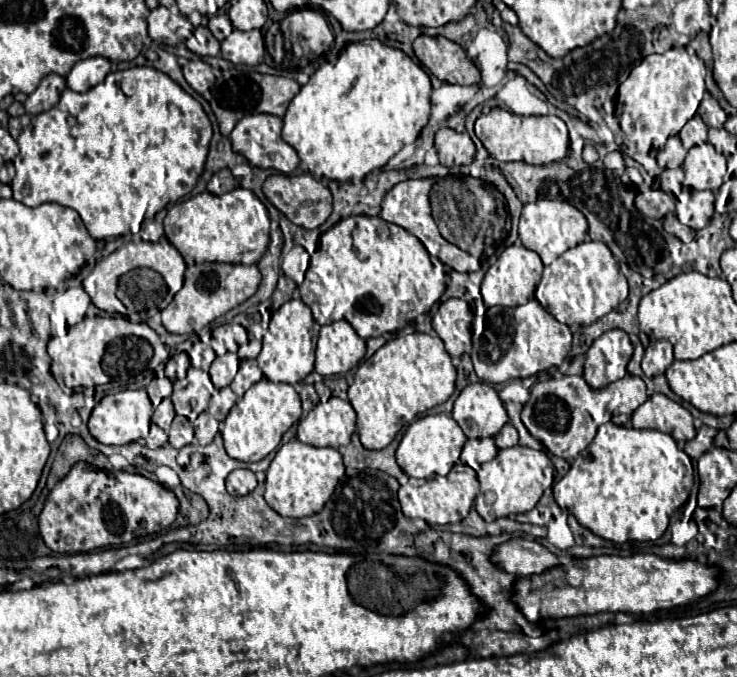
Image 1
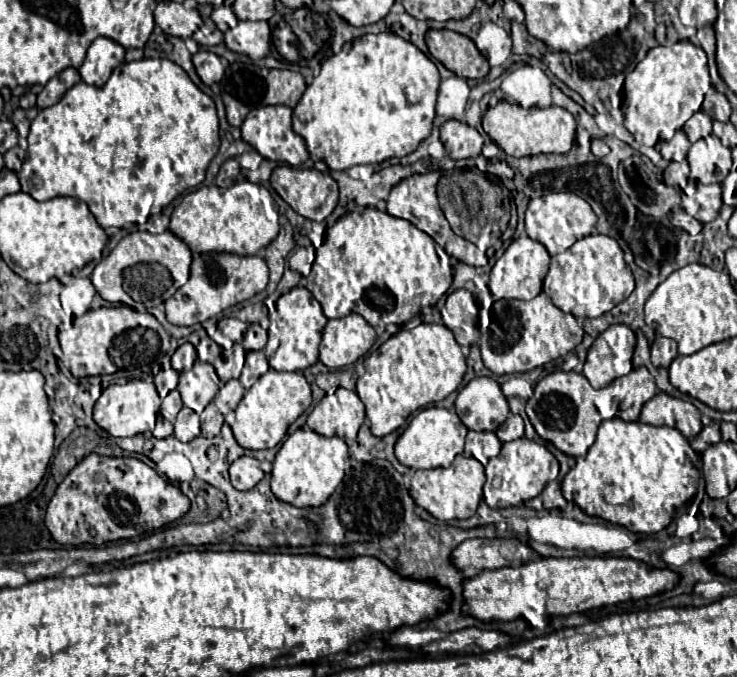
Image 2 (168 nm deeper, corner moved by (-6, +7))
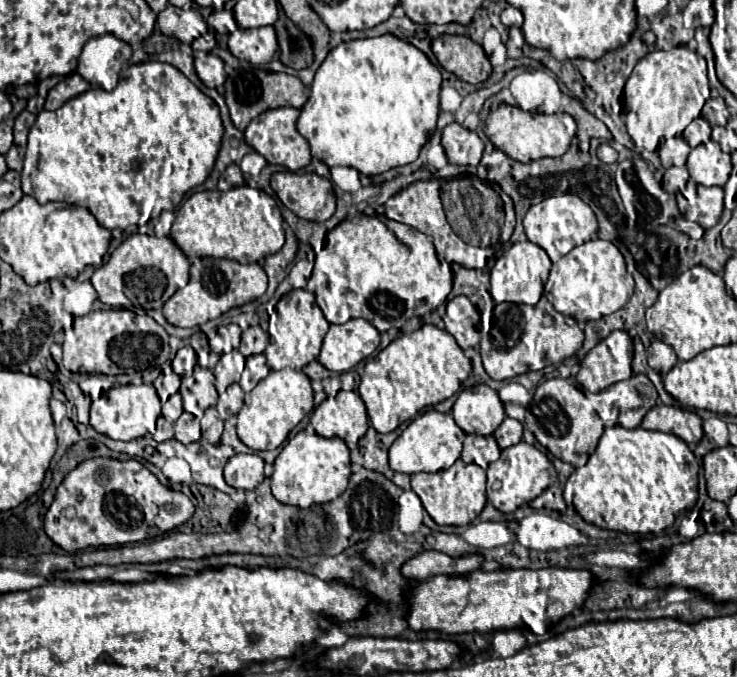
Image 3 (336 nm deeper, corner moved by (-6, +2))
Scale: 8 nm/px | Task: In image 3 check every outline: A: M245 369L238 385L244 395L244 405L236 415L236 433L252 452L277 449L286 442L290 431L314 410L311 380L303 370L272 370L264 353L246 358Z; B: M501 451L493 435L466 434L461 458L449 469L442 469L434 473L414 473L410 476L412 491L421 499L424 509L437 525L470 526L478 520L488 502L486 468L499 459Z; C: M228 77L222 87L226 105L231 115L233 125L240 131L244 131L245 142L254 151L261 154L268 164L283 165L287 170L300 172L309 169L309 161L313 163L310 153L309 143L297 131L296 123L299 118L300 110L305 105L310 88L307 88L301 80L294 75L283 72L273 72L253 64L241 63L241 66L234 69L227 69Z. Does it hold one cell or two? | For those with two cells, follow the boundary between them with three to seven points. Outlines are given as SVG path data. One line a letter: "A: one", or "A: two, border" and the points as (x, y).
A: two, border (272, 370), (259, 382), (246, 392)
B: two, border (460, 458), (467, 463), (474, 462), (485, 470)
C: two, border (299, 110), (294, 106), (288, 105), (269, 108), (255, 116), (244, 130)

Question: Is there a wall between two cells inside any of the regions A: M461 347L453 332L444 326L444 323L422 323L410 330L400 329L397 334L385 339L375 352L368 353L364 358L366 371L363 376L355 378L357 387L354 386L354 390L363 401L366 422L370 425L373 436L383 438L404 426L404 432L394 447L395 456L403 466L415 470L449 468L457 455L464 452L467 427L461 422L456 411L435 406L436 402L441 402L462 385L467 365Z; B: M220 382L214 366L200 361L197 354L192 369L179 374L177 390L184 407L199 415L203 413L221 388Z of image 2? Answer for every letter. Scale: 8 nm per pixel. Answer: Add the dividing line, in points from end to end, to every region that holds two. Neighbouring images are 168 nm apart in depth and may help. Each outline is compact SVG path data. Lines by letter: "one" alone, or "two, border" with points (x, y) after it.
A: two, border (434, 405), (429, 404), (418, 410), (404, 426)
B: one

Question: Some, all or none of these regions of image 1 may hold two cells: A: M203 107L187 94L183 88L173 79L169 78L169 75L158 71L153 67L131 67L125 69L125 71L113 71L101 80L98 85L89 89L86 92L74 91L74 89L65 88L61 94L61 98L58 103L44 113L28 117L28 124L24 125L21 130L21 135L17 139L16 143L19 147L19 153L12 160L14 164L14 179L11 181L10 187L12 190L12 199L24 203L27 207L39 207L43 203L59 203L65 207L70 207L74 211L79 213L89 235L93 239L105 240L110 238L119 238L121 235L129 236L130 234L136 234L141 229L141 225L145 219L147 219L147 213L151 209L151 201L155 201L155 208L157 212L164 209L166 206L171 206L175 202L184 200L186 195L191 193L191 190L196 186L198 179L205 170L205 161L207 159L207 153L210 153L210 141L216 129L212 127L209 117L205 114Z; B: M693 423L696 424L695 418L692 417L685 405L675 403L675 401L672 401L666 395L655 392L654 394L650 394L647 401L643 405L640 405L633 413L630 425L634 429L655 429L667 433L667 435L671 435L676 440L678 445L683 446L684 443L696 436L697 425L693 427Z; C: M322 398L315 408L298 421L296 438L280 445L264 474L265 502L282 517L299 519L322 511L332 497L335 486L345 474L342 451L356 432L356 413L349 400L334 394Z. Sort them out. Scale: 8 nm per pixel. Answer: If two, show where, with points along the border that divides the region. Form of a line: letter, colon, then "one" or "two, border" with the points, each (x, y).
A: one
B: one
C: two, border (296, 438), (314, 446), (332, 446), (340, 449)

